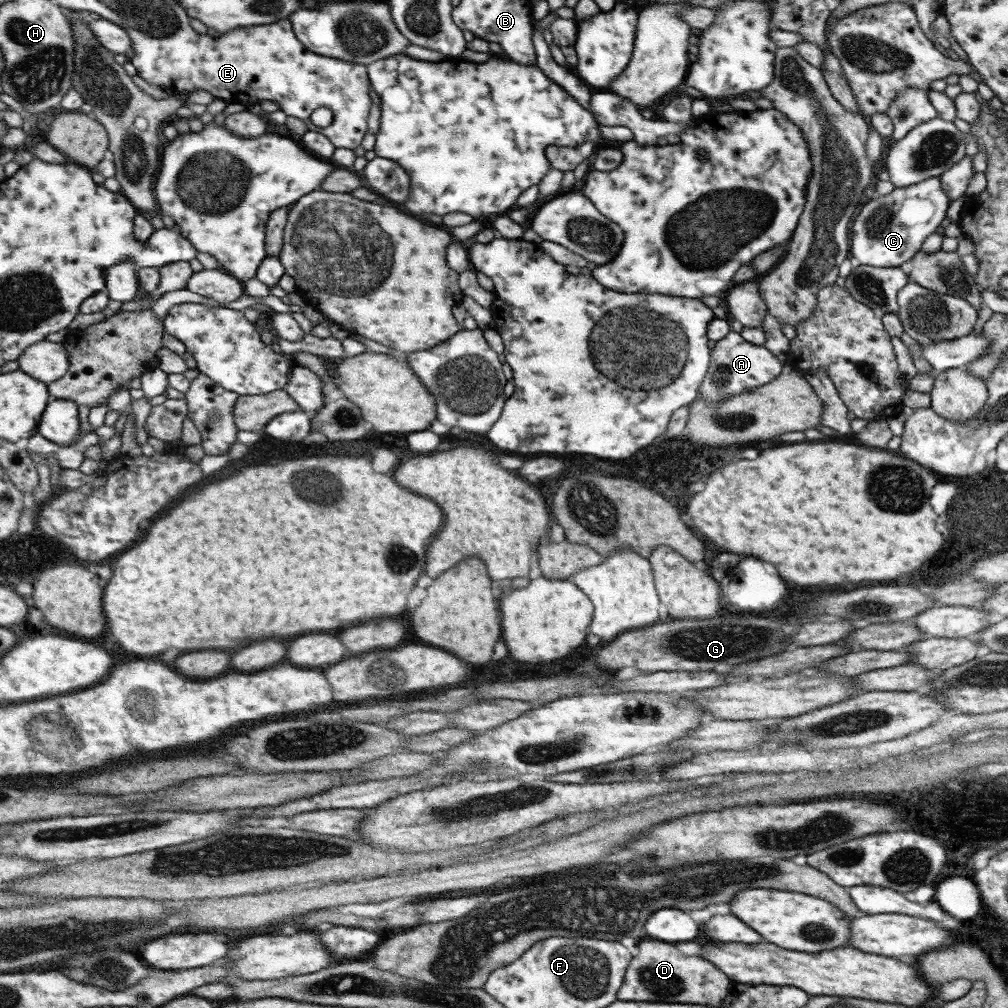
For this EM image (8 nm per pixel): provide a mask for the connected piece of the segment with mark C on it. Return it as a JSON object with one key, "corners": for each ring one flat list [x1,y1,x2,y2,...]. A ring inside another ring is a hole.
{"corners":[[939,176,926,178,911,186,894,188,881,197,874,196,863,205,851,224,849,257,856,258,860,265,903,268,920,250,925,238,938,231,941,221,946,218,949,204]]}

